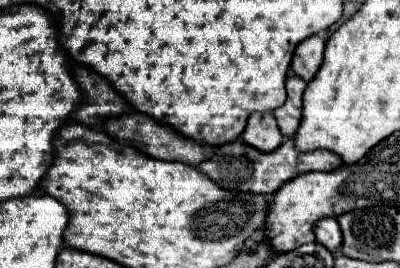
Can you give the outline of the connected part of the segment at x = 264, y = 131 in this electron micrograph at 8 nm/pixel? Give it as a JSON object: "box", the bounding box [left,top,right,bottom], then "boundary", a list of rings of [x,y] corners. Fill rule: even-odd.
{"box":[243,112,283,152],"boundary":[[[253,112],[247,120],[247,128],[243,132],[243,142],[261,150],[261,152],[273,152],[281,146],[283,136],[277,128],[275,116],[271,112]]]}

